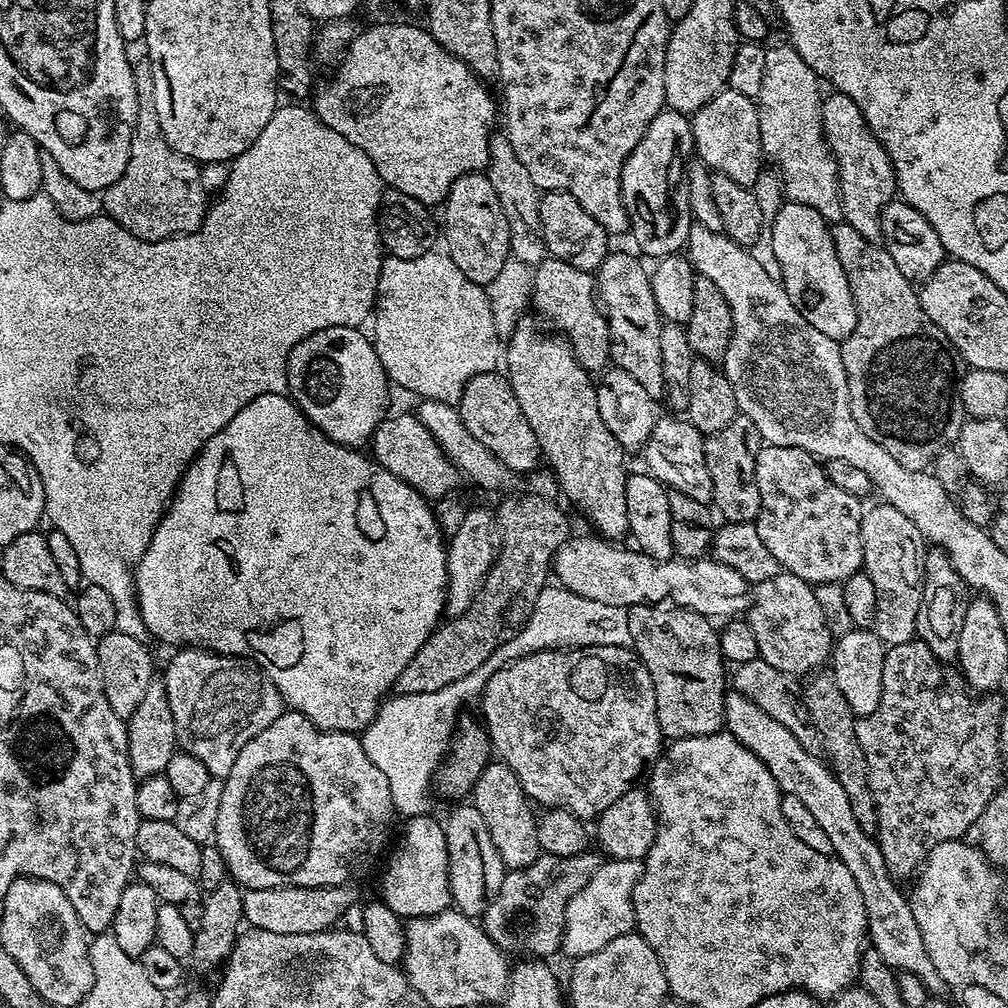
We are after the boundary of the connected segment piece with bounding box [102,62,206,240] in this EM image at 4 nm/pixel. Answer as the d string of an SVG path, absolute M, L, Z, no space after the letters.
M141 62L141 64L135 65L134 71L136 73L138 114L132 135L132 149L122 178L118 178L118 182L114 182L114 186L104 189L102 193L103 211L140 240L158 240L165 236L194 232L204 223L206 215L206 203L204 204L206 193L200 181L200 165L175 152L170 146L170 142L166 142L154 110L154 78L151 67L147 63Z

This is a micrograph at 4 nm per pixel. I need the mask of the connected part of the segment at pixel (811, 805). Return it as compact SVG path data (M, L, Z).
M729 691L724 697L723 725L740 744L746 746L746 750L753 752L764 763L770 774L774 774L774 782L778 782L783 795L800 799L806 810L814 814L814 822L818 822L826 838L830 838L831 855L841 860L846 870L850 870L854 882L858 882L862 906L868 919L866 936L871 947L882 954L882 962L896 969L897 973L914 974L924 981L929 993L943 993L946 985L934 970L930 954L926 954L926 942L922 942L922 930L918 930L918 922L914 922L909 897L900 893L900 888L896 885L899 883L889 870L879 843L864 832L862 826L858 826L858 821L850 810L850 801L846 799L846 790L842 790L842 782L838 782L832 769L824 762L816 764L813 753L804 748L798 738L794 738L794 734L790 734L790 730L782 726L782 722L774 722L770 714L766 714L738 691Z

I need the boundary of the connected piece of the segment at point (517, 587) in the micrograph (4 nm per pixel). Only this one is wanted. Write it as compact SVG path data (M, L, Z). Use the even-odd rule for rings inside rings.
M537 470L527 473L528 492L521 496L512 496L500 504L500 509L495 509L494 520L498 525L498 551L496 559L490 566L474 602L466 610L466 614L458 614L451 617L447 622L441 623L431 638L425 642L406 662L406 670L398 674L394 685L395 691L402 695L408 694L429 694L439 690L460 678L465 678L472 670L486 662L498 646L510 642L518 630L522 630L528 616L534 610L534 602L538 594L549 583L550 565L553 563L558 546L562 546L573 535L574 529L568 525L568 518L563 510L551 500L552 495L557 495L558 485L555 476L548 470Z

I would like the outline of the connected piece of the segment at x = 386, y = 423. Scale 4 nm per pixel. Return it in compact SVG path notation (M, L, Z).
M415 415L391 416L381 420L374 430L370 441L371 459L379 467L390 470L390 474L402 478L402 482L418 490L429 501L435 502L451 493L457 487L455 484L458 470L445 456L430 430L426 430L426 426L422 426Z

